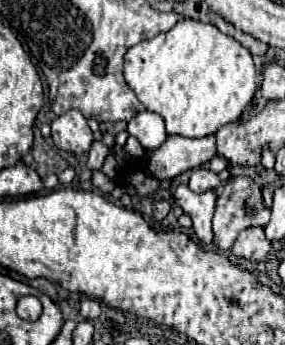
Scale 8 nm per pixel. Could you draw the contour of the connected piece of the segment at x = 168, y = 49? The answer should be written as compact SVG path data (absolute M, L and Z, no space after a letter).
M182 19L170 31L128 49L124 59L128 87L148 111L160 113L168 135L206 137L240 119L258 89L252 55L216 25Z

